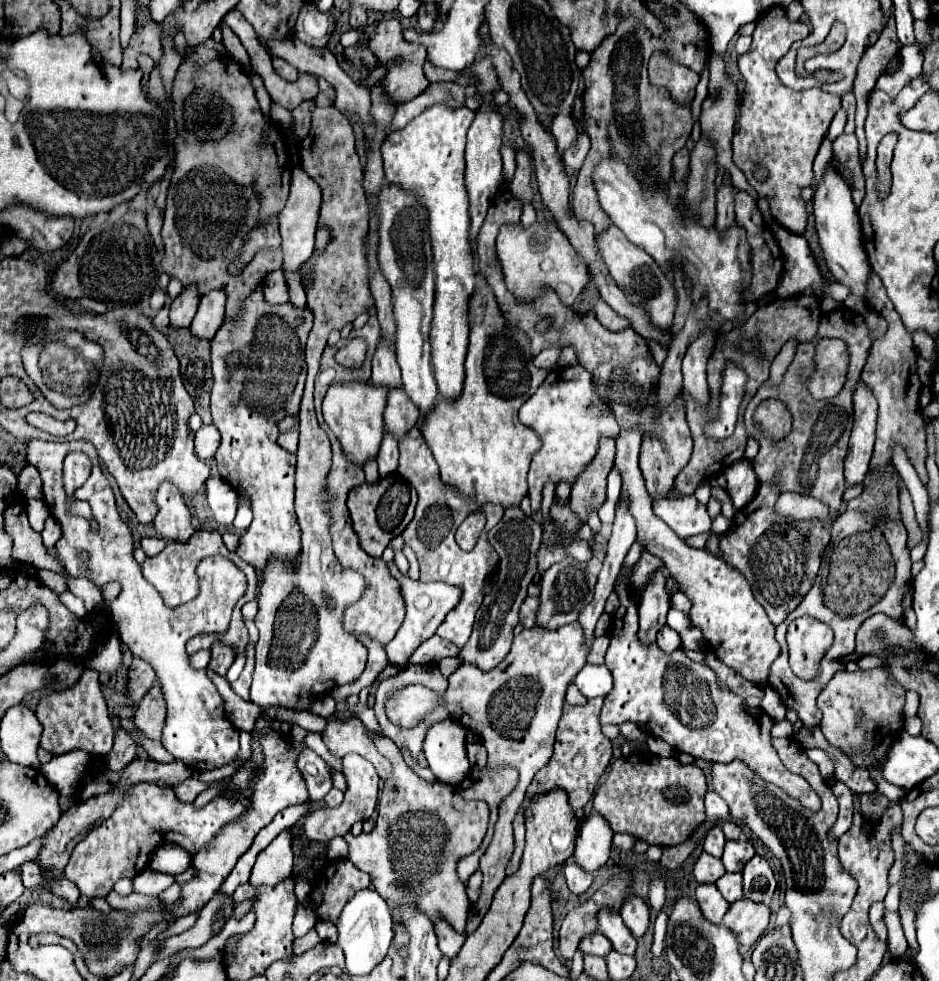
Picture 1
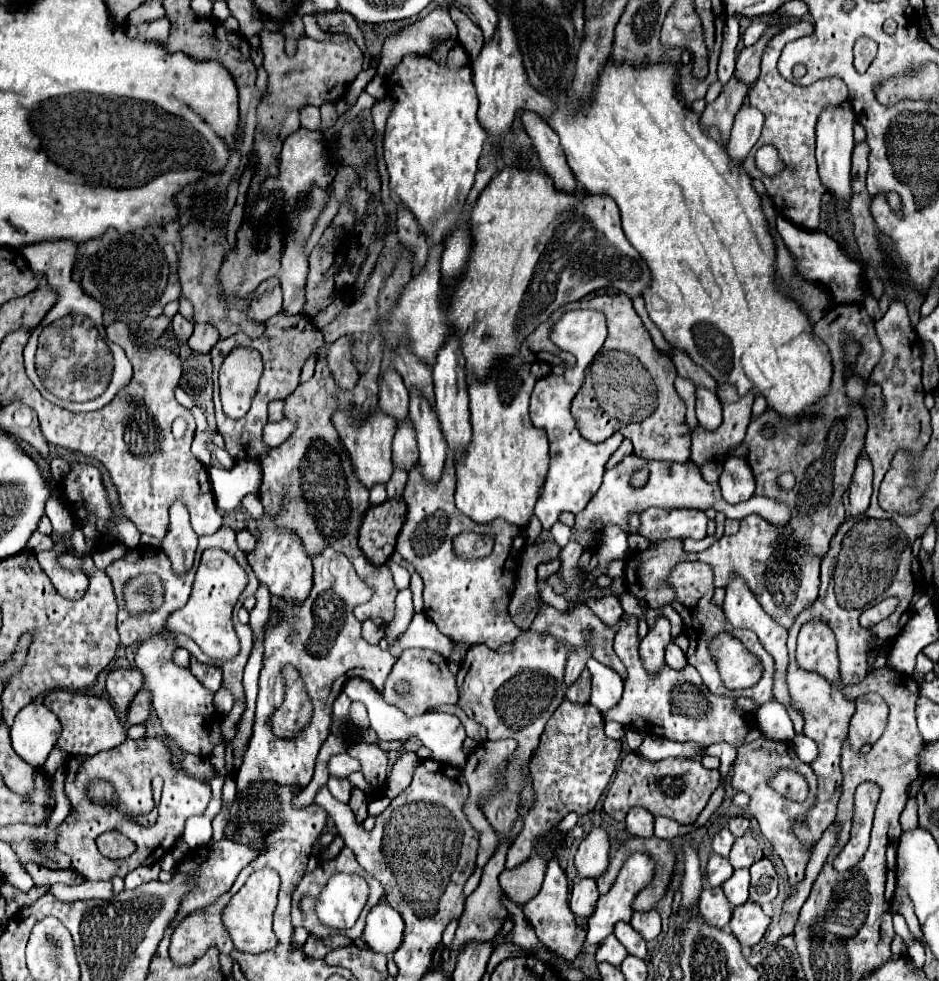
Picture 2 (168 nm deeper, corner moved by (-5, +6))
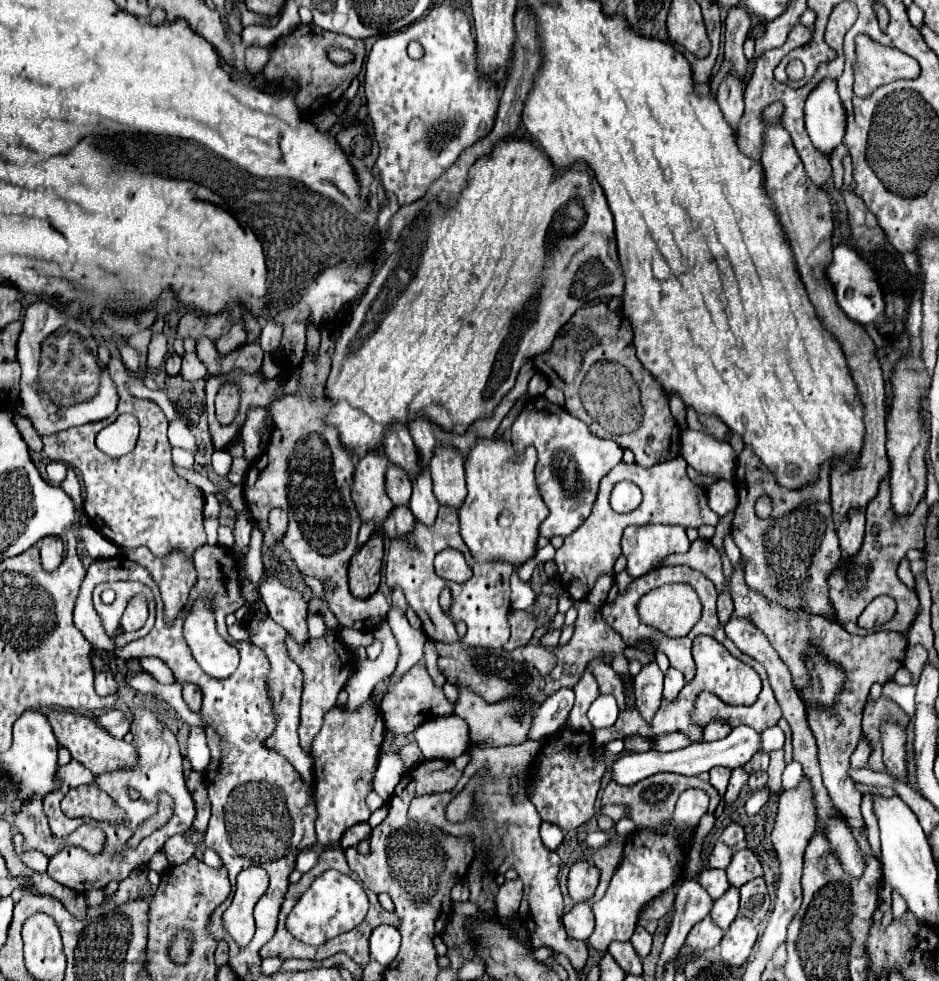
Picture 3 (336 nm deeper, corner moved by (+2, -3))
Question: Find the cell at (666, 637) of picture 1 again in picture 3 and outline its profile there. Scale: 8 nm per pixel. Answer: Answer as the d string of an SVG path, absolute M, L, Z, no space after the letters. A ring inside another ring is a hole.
M670 668L668 674L666 674L666 678L664 678L664 698L666 698L666 700L676 700L676 696L680 694L680 688L682 688L684 684L686 684L686 682L684 682L682 672Z

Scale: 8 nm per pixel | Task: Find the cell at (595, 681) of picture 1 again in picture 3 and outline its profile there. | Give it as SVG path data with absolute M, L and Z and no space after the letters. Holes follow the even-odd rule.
M600 694L592 702L592 706L588 710L588 718L590 718L592 728L610 728L616 722L616 718L618 718L616 700L610 694L606 694L606 696Z

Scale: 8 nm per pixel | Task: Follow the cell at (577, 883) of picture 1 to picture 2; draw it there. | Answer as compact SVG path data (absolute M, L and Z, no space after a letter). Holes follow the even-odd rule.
M579 879L571 891L571 911L581 919L589 919L597 905L597 899L599 899L597 881L595 879Z

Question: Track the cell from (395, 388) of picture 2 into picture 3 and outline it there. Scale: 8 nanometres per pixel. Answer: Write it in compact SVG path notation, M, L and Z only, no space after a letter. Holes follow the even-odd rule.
M394 424L388 430L388 436L384 440L384 452L390 460L390 464L400 466L410 478L420 474L420 466L418 466L418 454L416 454L416 446L410 438L410 432L406 426Z

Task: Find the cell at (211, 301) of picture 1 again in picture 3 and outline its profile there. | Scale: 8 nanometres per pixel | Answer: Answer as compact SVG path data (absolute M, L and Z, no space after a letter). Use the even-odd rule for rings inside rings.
M184 354L180 376L184 376L184 380L200 380L200 378L206 376L206 368L196 358L196 354Z

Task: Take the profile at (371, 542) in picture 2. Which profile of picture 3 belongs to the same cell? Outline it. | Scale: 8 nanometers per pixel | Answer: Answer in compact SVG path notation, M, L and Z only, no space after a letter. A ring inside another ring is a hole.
M380 532L352 556L350 560L350 592L358 600L370 598L380 584L380 564L382 564L382 536Z

